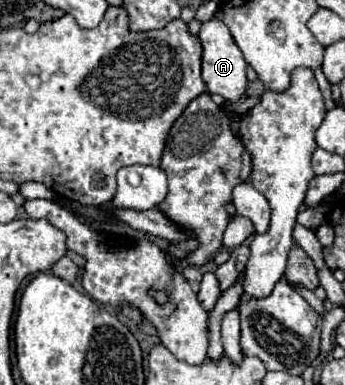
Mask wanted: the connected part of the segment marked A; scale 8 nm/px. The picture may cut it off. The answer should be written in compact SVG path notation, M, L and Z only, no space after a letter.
M210 19L202 25L200 33L198 33L202 47L204 47L204 55L202 55L202 79L208 87L210 93L218 93L228 101L238 101L248 87L248 79L246 79L246 67L248 63L244 61L244 55L240 51L240 47L234 43L228 27L218 21L218 19Z

